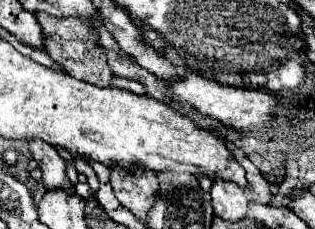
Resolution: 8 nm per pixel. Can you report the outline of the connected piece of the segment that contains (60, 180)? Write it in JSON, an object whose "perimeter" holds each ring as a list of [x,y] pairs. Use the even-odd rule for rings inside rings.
{"perimeter":[[[34,139],[34,143],[28,143],[28,147],[38,167],[42,169],[44,187],[50,187],[50,189],[70,187],[70,181],[66,177],[66,163],[58,155],[58,151],[54,151],[54,147],[46,147],[42,139]]]}

